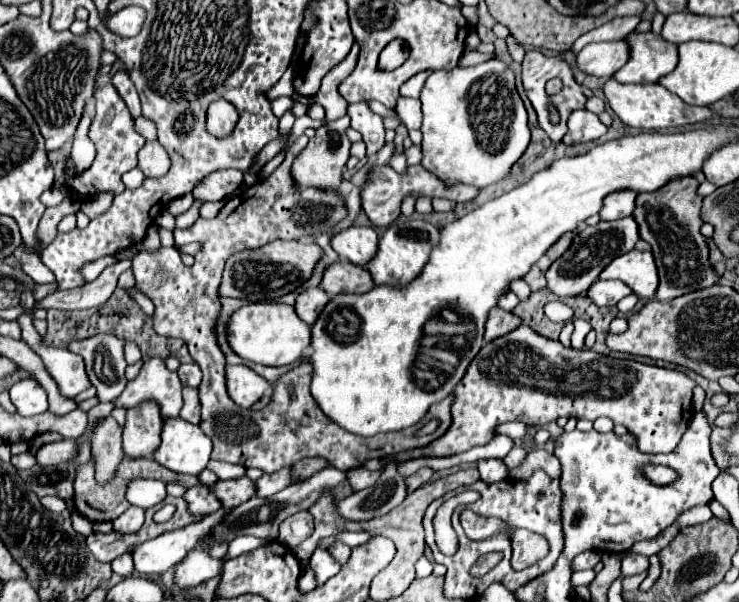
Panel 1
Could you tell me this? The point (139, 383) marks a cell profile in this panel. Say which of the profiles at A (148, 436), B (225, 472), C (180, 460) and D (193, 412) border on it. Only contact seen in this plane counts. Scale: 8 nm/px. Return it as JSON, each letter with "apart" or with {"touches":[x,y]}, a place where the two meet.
{"A":{"touches":[151,402]},"B":"apart","C":{"touches":[170,418]},"D":{"touches":[182,400]}}

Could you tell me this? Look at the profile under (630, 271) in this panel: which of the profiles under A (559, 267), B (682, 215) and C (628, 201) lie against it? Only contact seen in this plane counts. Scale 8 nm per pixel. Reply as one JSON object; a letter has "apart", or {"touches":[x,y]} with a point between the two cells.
{"A":{"touches":[613,259]},"B":{"touches":[657,272]},"C":"apart"}

